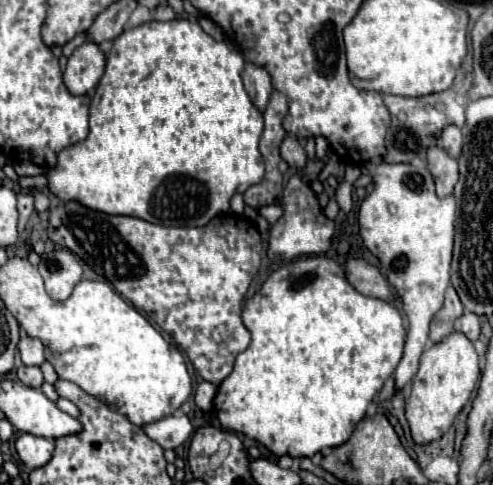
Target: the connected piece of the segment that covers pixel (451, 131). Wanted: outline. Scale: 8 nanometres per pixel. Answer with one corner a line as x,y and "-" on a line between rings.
446,126
438,144
448,150
448,154
452,154
452,158
458,158
460,156
460,150
462,150
462,132
460,128
456,126

